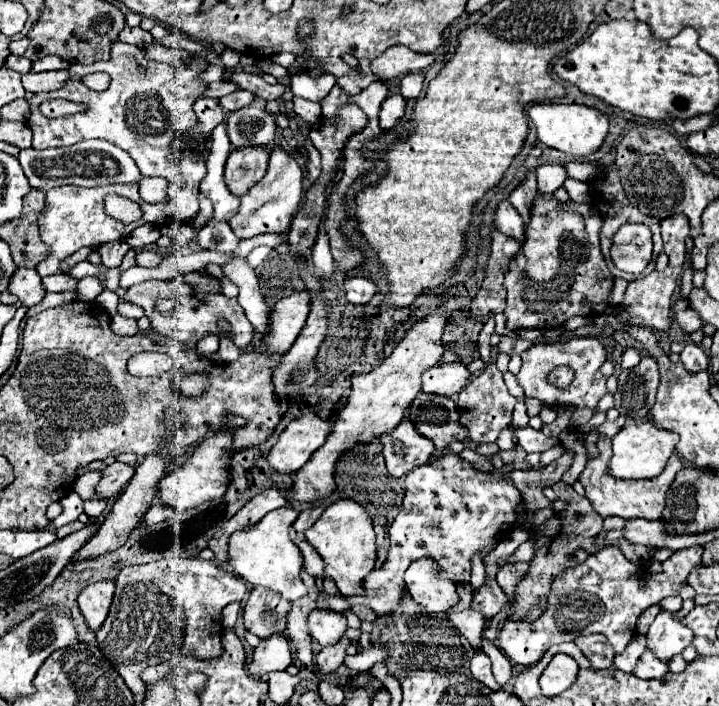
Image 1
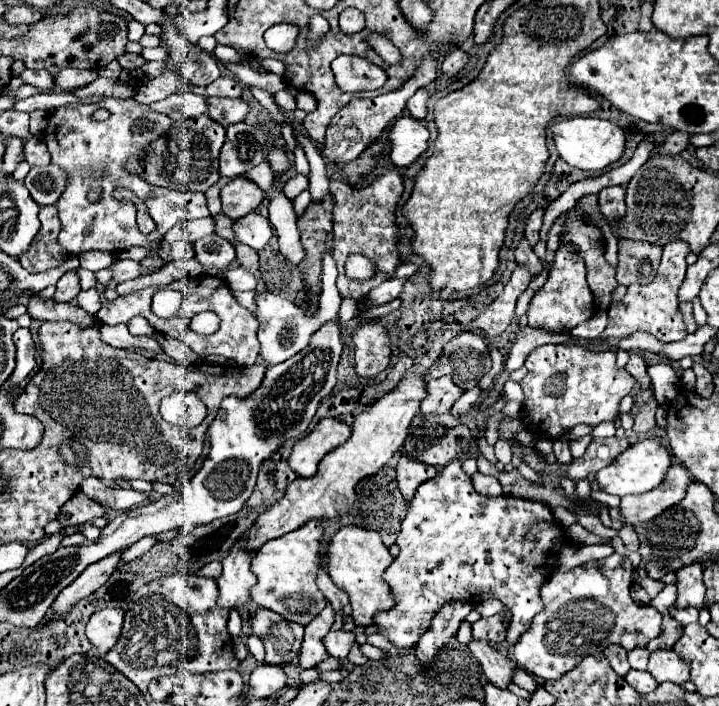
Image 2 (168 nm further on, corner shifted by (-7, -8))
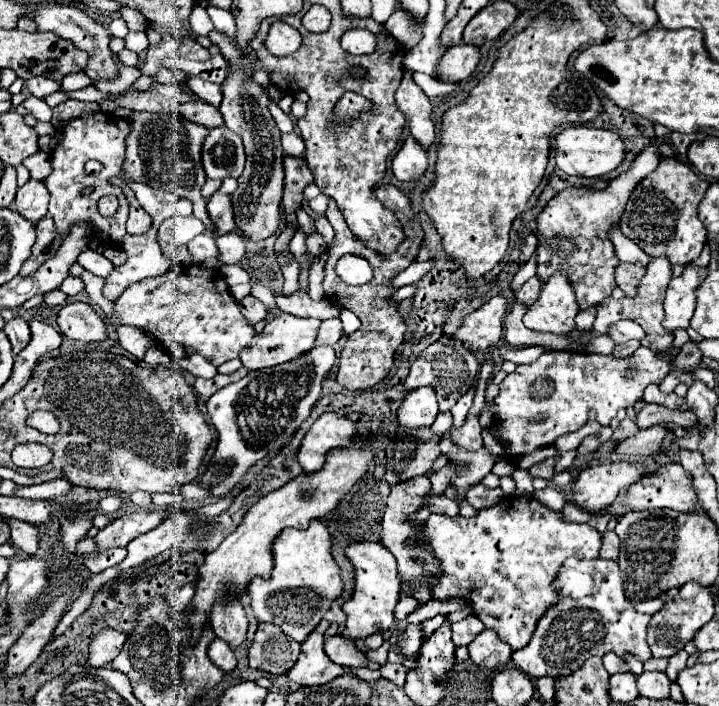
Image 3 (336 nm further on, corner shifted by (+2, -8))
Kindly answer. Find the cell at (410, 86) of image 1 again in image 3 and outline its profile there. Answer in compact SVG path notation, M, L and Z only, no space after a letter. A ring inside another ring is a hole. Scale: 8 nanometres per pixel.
M404 72L402 84L396 90L396 104L400 112L404 112L412 136L424 148L428 148L434 142L434 124L430 120L432 106L420 86L416 86L416 82L412 80L410 72Z

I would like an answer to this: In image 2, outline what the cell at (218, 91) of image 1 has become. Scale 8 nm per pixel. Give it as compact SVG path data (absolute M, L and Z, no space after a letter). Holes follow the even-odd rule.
M193 92L171 94L165 100L159 100L159 102L151 104L149 108L157 110L157 112L161 112L161 114L177 120L177 122L181 122L183 118L205 114L205 98L197 96Z

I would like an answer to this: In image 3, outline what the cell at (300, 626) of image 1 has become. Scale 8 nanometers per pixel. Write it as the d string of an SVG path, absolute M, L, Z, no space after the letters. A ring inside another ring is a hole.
M322 620L302 642L302 652L296 660L296 664L290 668L288 678L298 686L320 686L328 684L330 680L338 678L344 668L334 664L326 652L322 650L324 644L324 632L328 630L328 620Z

